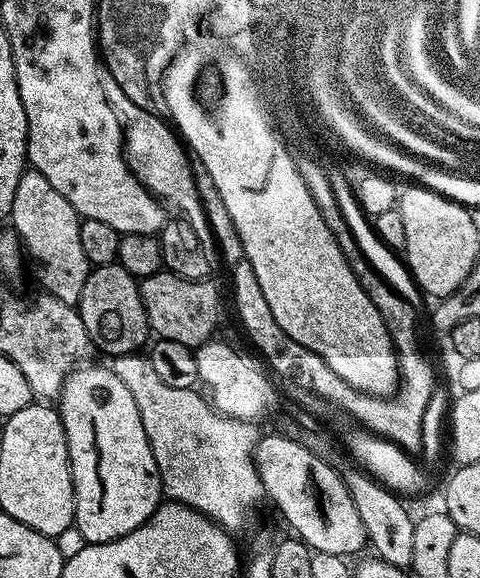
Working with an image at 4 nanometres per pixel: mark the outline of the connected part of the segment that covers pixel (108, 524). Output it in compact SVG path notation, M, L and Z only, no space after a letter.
M110 367L95 368L92 372L79 370L68 379L57 400L57 411L67 439L71 477L75 487L75 523L74 527L89 544L104 544L125 534L133 534L152 514L164 499L161 474L157 470L157 458L145 438L145 426L141 426L141 410L133 402L133 394L125 387L125 382L117 378Z

